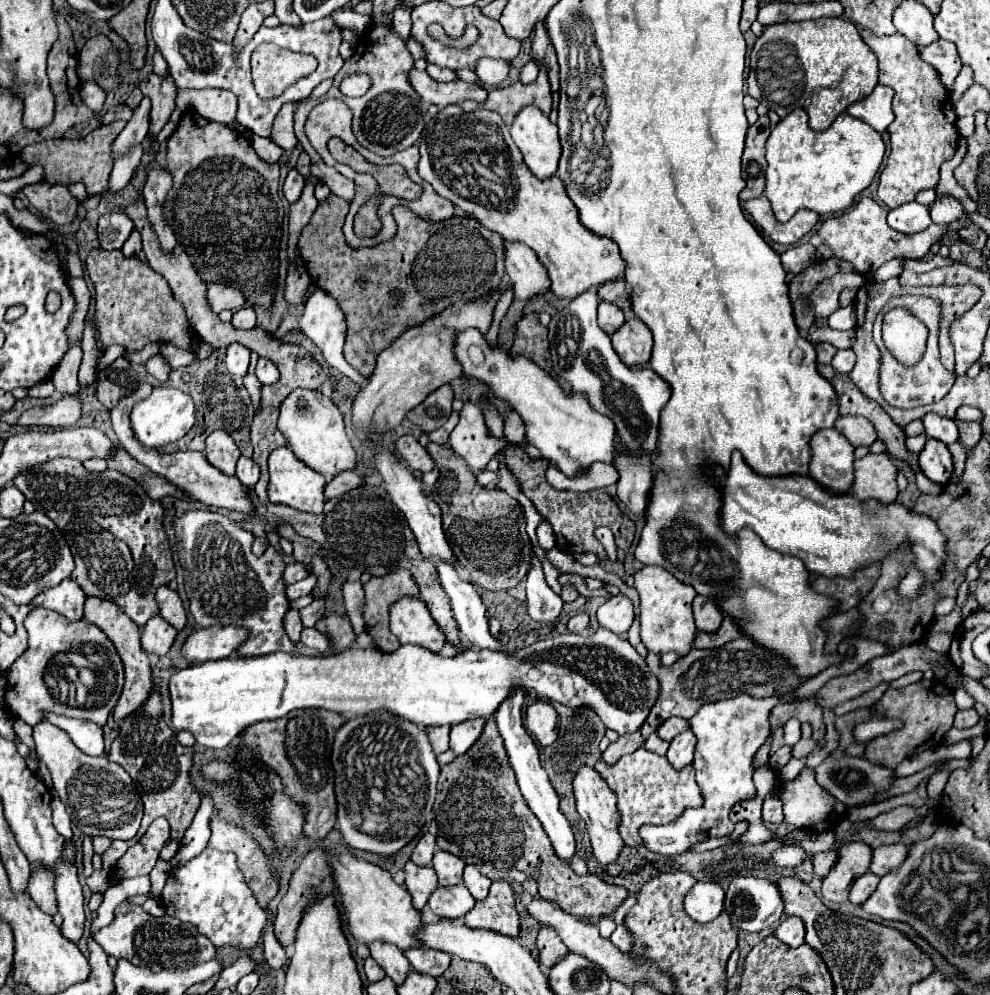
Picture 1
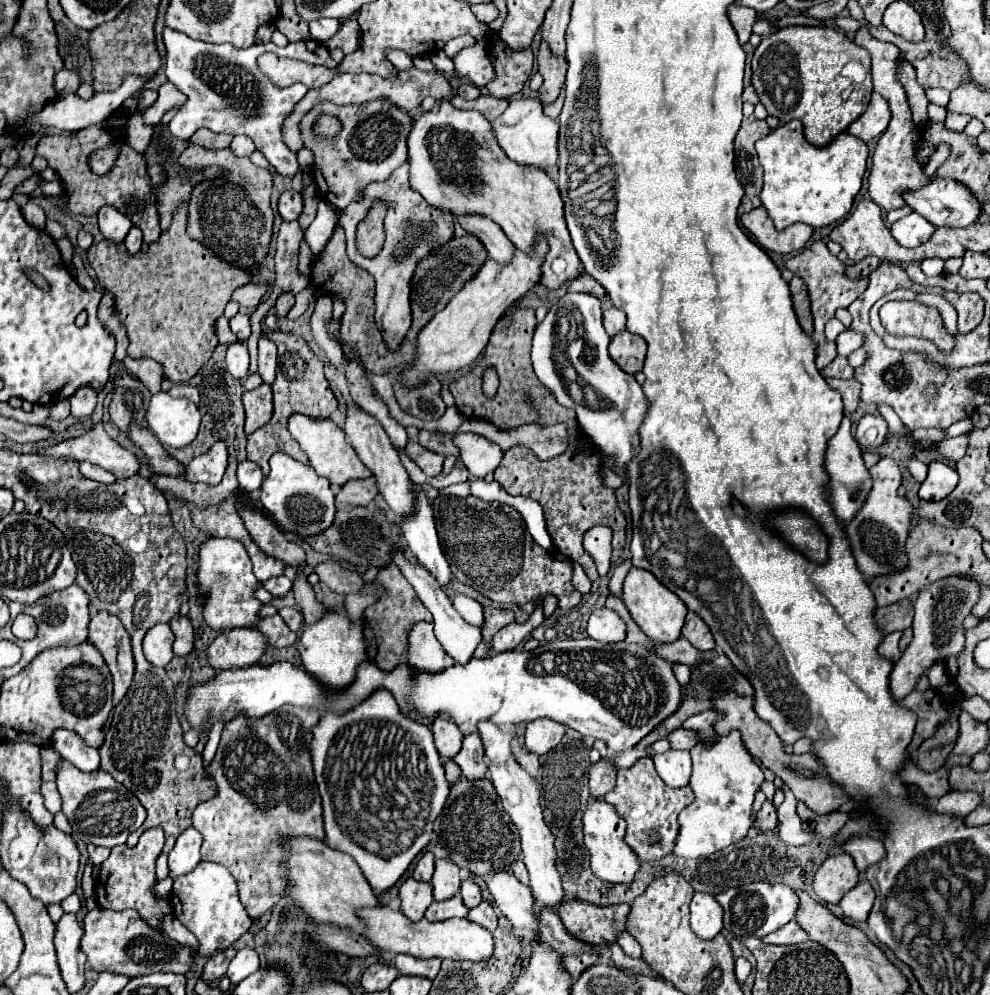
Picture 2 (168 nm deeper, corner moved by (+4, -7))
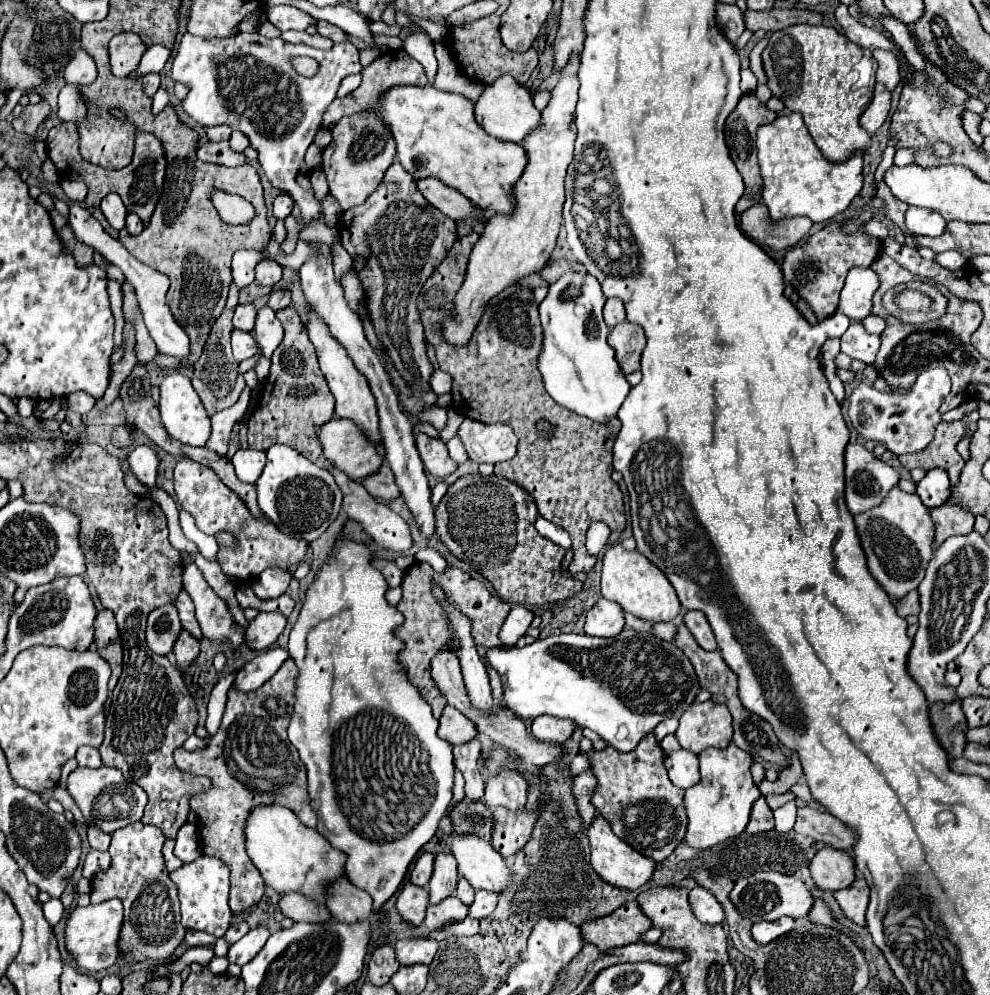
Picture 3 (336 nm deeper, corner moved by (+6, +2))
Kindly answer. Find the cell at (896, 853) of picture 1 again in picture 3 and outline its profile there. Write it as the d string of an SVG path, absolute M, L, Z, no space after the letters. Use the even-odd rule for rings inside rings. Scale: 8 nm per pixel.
M800 807L794 831L814 837L816 841L824 841L830 847L852 851L858 835L848 825L840 823L840 819L832 817L830 813L822 813L814 807Z

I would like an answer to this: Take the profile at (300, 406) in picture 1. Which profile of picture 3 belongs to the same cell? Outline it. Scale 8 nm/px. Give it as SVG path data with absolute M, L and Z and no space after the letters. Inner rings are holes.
M330 419L316 427L316 437L322 445L324 459L354 481L362 481L382 465L382 457L376 453L374 445L348 419Z

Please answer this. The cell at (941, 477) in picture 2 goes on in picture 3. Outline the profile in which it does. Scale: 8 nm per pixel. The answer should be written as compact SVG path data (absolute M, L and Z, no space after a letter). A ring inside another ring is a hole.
M944 469L926 471L924 479L918 483L916 493L926 507L940 507L950 497L948 473L944 473Z

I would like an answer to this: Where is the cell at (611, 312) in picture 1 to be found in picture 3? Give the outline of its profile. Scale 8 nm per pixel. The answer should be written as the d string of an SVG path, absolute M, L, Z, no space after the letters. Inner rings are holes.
M608 299L606 305L604 305L604 321L606 321L606 325L612 329L618 323L622 323L624 319L626 319L626 313L624 313L622 301L620 299Z

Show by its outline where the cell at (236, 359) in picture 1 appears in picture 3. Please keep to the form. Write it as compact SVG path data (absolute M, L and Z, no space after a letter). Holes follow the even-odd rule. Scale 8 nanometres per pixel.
M240 329L232 331L232 353L238 363L244 359L250 359L256 351L258 351L258 345L250 333L240 331Z

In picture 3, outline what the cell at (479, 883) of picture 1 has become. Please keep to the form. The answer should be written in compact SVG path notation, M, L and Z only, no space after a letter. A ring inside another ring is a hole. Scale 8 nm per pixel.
M464 877L458 881L456 897L458 897L464 905L472 905L472 901L474 901L474 889L472 889L472 885L468 885L468 881L464 881Z

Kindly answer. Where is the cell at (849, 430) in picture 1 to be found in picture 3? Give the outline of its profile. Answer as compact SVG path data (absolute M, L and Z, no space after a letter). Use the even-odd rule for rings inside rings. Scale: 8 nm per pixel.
M926 369L920 373L916 383L908 391L892 391L892 393L880 393L870 385L860 385L850 395L850 407L848 415L852 421L852 427L866 439L886 443L886 447L894 455L902 453L914 453L922 451L934 435L934 427L942 421L940 419L940 403L950 393L950 377L946 369Z

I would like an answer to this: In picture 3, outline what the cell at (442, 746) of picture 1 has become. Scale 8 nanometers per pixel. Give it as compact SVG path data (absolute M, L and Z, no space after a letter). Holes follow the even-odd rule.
M446 707L442 711L442 717L440 717L438 737L448 741L450 745L466 743L466 741L476 737L476 727L460 711L456 711L454 707Z

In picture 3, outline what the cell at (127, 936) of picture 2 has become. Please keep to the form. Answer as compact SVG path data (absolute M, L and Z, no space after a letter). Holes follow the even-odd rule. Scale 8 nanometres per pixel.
M108 899L100 905L88 905L88 907L76 907L68 921L66 921L66 949L68 953L78 961L78 967L82 971L94 973L108 969L116 965L122 957L118 941L120 941L120 925L124 921L124 909L120 901Z

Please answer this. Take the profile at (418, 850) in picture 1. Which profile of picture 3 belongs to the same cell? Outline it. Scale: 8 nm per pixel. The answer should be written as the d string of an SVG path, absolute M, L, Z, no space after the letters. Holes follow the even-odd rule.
M422 853L418 857L418 861L414 863L414 869L410 871L410 881L414 885L426 885L430 881L430 875L432 875L432 863L434 863L434 855Z

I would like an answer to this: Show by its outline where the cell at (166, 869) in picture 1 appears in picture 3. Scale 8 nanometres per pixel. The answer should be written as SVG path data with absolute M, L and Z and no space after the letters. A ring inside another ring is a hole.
M166 839L162 849L165 865L169 872L175 871L183 865L183 862L173 853L174 845L175 841L173 839Z

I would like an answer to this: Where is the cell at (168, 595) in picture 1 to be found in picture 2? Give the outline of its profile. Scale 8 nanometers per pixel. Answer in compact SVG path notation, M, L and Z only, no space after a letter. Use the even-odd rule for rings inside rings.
M176 614L176 618L170 622L170 626L172 626L172 632L176 636L174 654L176 656L188 656L194 648L194 628L190 624L190 618Z

